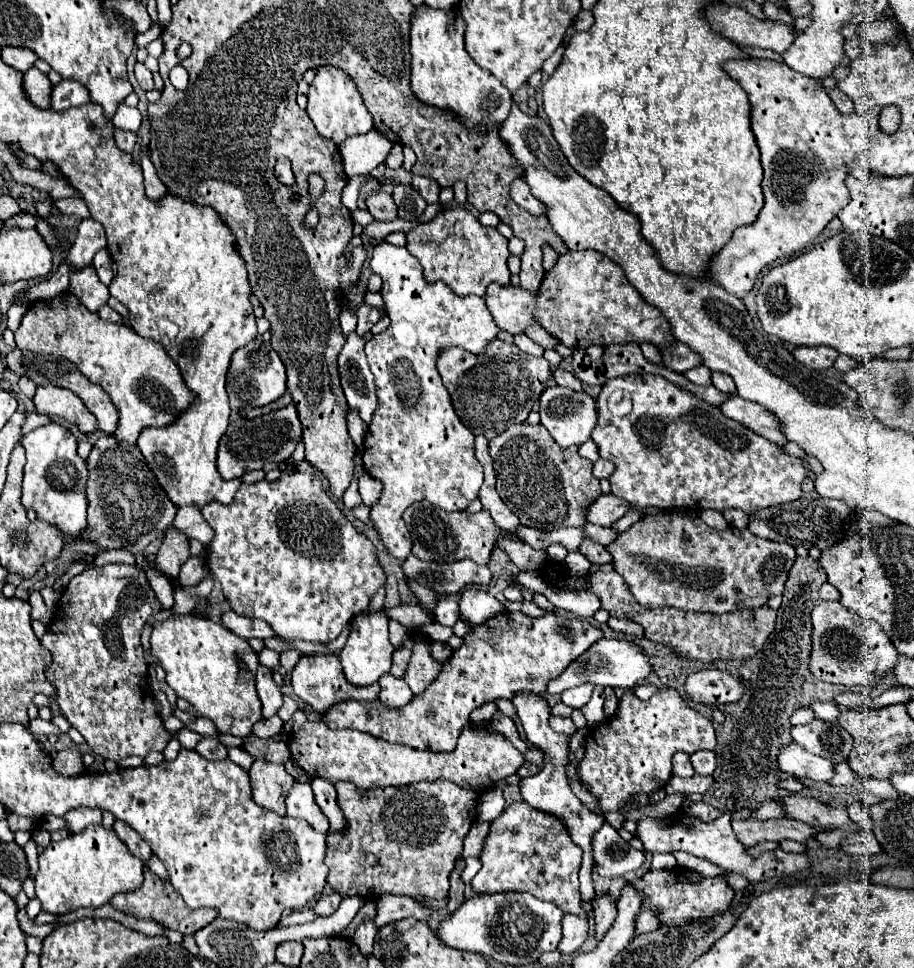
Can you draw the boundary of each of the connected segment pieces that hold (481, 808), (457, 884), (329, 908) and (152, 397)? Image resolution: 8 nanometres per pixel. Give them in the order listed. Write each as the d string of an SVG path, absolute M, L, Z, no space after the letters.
M494 786L488 792L484 792L478 800L478 820L492 822L496 816L500 816L504 808L506 808L506 802L504 802L502 788Z
M464 858L459 859L455 864L454 870L452 870L450 874L450 900L446 907L450 912L454 912L465 900L465 884L460 878L464 866Z
M334 892L334 894L322 896L322 898L312 906L312 910L314 910L316 914L320 914L320 916L330 916L330 914L334 914L334 912L338 910L340 902L342 902L342 896L338 896L338 894Z
M70 292L30 304L14 338L18 348L62 356L74 362L88 380L100 384L114 400L120 414L118 430L114 432L118 440L136 444L144 428L172 424L196 400L194 392L186 388L180 368L166 354L162 344L138 336L130 326L102 320Z

